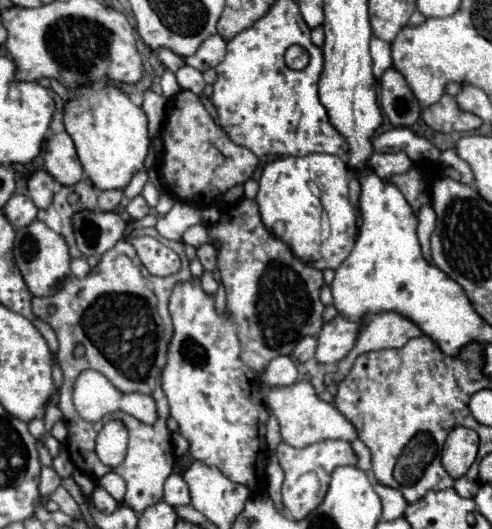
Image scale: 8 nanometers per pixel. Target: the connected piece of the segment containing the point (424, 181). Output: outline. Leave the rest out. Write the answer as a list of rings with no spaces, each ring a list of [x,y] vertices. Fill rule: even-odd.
[[[413,164],[411,170],[399,174],[399,176],[389,176],[385,182],[397,186],[409,206],[413,208],[413,214],[419,214],[421,206],[433,204],[431,202],[431,192],[433,192],[433,182],[435,176],[439,174],[439,164]]]

